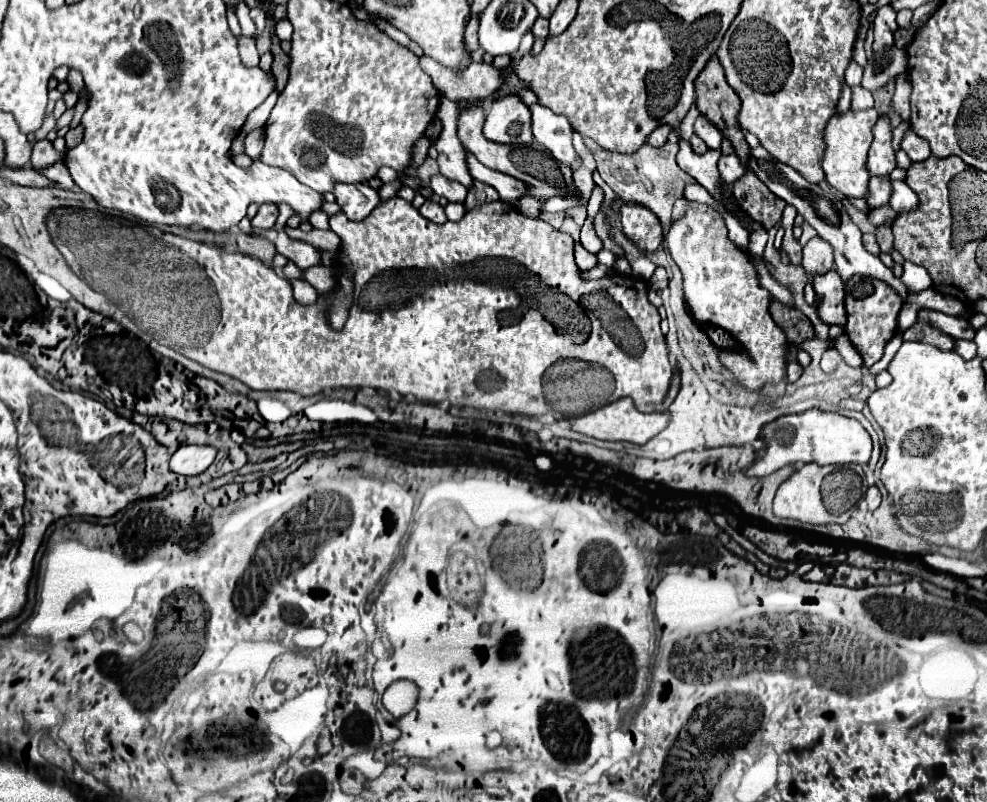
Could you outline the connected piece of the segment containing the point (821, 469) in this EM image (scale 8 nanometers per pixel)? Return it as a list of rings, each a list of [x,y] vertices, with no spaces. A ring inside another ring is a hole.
[[[804,464],[776,490],[774,514],[778,518],[792,518],[808,524],[832,524],[840,522],[840,516],[832,516],[820,496],[822,478],[832,472],[832,466]]]

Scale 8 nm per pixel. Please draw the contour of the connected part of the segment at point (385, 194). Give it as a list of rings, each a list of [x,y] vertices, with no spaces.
[[[395,180],[390,184],[383,184],[380,190],[378,190],[381,203],[389,200],[390,198],[396,196],[399,189],[402,187],[400,180]]]

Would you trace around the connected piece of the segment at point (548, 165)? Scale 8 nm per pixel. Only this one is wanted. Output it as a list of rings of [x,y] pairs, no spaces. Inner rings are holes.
[[[468,100],[468,104],[464,104],[460,108],[460,116],[458,116],[458,138],[462,140],[462,144],[466,146],[466,150],[472,152],[484,166],[524,180],[528,186],[532,186],[532,192],[530,194],[532,196],[538,196],[538,198],[552,198],[552,196],[558,196],[558,194],[560,196],[568,196],[568,194],[574,192],[572,170],[568,166],[564,166],[562,162],[558,162],[546,150],[534,148],[532,144],[514,146],[514,144],[490,142],[482,134],[484,120],[486,120],[486,114],[484,114],[484,106],[482,106],[480,100]]]

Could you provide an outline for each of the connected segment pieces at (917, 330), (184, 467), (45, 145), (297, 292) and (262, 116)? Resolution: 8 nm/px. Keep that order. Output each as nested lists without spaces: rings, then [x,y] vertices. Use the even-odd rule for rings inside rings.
[[[916,322],[912,328],[902,332],[904,340],[918,340],[918,342],[926,342],[926,344],[934,344],[940,350],[952,350],[954,348],[954,338],[942,334],[940,330],[930,328],[930,324],[926,322]]]
[[[184,444],[180,446],[172,460],[170,460],[170,468],[176,474],[182,476],[196,476],[202,474],[216,458],[216,448],[214,446],[200,446],[200,444]]]
[[[40,140],[40,142],[34,142],[34,150],[32,150],[32,166],[34,168],[44,168],[46,164],[50,166],[52,162],[58,162],[62,160],[62,154],[58,154],[54,148],[52,148],[52,142],[48,140]]]
[[[290,280],[292,288],[294,288],[294,298],[302,304],[312,304],[314,298],[318,298],[318,292],[306,282],[306,280]]]
[[[274,92],[268,100],[264,100],[264,104],[260,104],[260,106],[248,116],[246,124],[242,126],[242,132],[244,132],[244,134],[248,134],[248,132],[252,132],[252,130],[256,130],[256,128],[262,128],[262,126],[266,124],[268,112],[270,112],[270,108],[274,106],[274,100],[276,100],[276,92]]]

